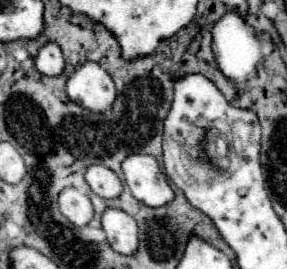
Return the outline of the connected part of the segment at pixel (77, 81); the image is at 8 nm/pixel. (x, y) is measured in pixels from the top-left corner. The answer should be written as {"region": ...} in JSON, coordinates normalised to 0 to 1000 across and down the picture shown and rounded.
{"region":[[[303,227],[261,249],[233,294],[233,353],[254,383],[310,413],[373,413],[401,375],[401,316],[366,257]]]}

